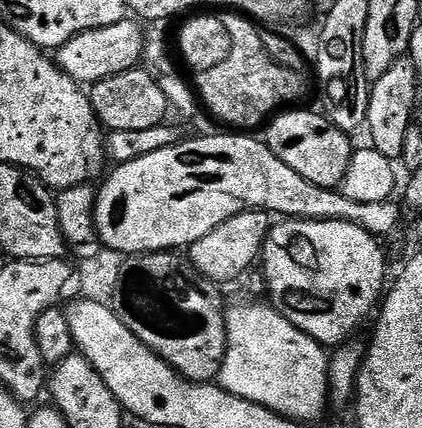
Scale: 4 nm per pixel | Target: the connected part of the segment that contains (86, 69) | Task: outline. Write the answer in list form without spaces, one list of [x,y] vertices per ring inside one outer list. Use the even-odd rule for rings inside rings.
[[[126,17],[120,19],[115,25],[107,25],[99,29],[91,29],[71,37],[63,46],[56,48],[55,62],[63,69],[76,83],[82,85],[92,85],[103,81],[107,77],[115,77],[124,71],[132,71],[142,62],[145,53],[145,33],[140,22]]]

